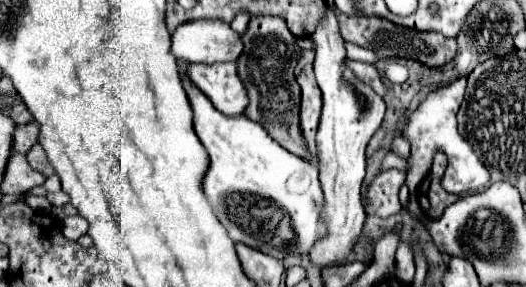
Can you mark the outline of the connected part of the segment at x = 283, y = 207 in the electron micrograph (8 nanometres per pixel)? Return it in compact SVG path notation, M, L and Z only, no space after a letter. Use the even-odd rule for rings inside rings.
M177 59L177 65L193 107L195 133L209 155L203 191L229 237L235 243L243 243L279 261L291 253L309 253L313 241L325 235L325 227L319 221L323 193L317 181L317 167L277 145L261 125L255 125L245 115L225 117L213 107L209 97L195 89L195 85L185 77L187 61ZM267 207L275 209L273 217L263 213Z

